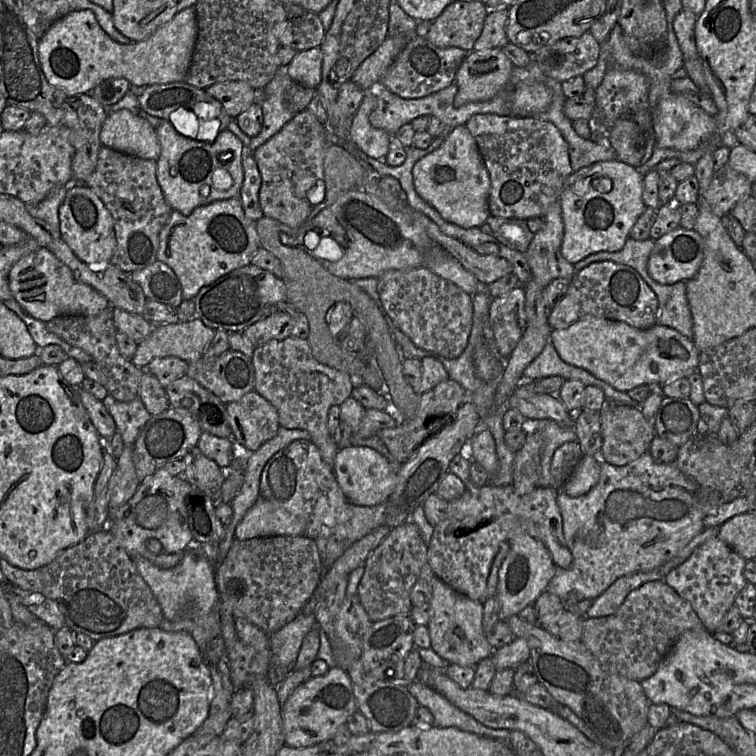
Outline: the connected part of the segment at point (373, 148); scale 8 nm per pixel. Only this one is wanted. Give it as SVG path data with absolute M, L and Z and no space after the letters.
M365 91L352 122L349 141L367 156L384 161L393 137L387 131L371 125L369 117L376 105L377 98Z

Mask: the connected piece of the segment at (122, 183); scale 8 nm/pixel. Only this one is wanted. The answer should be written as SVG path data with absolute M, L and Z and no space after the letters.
M102 145L95 170L85 184L96 192L113 217L116 249L110 264L126 273L133 273L157 261L159 234L172 209L158 183L156 161Z

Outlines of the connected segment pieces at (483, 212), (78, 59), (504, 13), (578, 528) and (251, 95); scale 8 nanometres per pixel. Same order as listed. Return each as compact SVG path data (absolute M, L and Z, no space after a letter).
M465 125L455 127L442 145L416 162L412 170L414 187L418 195L435 208L441 217L463 228L480 227L490 216L490 177L471 132Z
M195 6L177 13L146 39L130 44L113 40L101 28L93 11L74 10L55 21L39 39L39 59L48 83L68 96L90 93L109 78L126 78L137 86L185 82L197 36Z
M508 8L489 11L484 22L484 28L474 44L473 50L501 49L509 43L506 26L509 18Z
M648 450L624 466L600 461L599 481L588 493L573 498L559 491L556 498L562 516L564 539L572 553L573 562L568 569L556 566L556 573L547 590L562 601L570 593L577 593L582 599L595 600L618 578L651 571L675 558L681 549L703 531L703 520L707 515L740 496L740 488L726 496L718 491L701 492L698 483L683 474L675 462L656 463Z
M226 81L213 84L206 93L219 101L226 114L236 118L253 103L259 101L262 91L256 90L244 81Z

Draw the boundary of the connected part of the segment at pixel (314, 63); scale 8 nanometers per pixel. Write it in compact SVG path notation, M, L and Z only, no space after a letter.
M320 47L298 51L287 65L289 76L297 83L317 89L322 79L323 54Z

